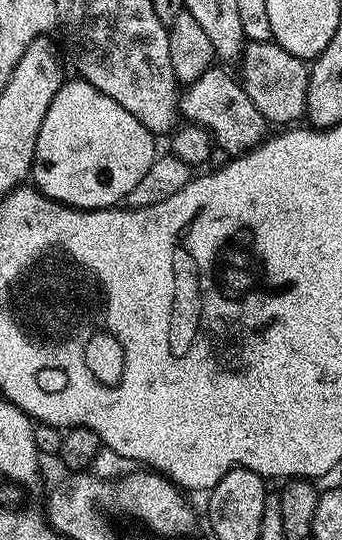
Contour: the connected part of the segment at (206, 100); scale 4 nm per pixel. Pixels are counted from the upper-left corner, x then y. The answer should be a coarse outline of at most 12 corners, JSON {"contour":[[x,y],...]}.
{"contour":[[203,71],[184,86],[179,113],[232,155],[270,132],[240,80]]}

